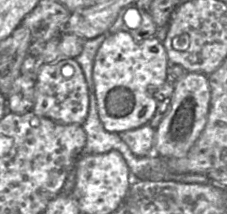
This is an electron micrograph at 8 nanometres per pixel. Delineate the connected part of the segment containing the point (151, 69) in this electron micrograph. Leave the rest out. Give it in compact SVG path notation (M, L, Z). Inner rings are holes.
M125 31L109 32L100 45L93 66L93 81L99 118L104 128L121 133L148 124L158 107L154 91L168 76L169 59L157 38L136 41Z

